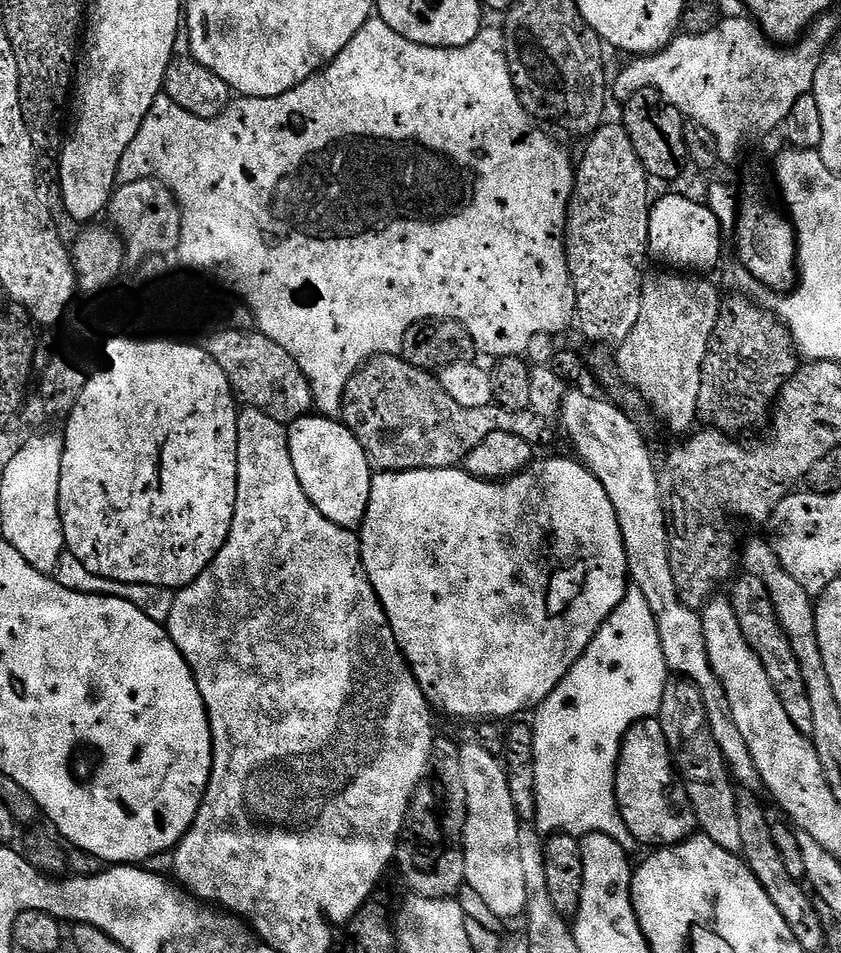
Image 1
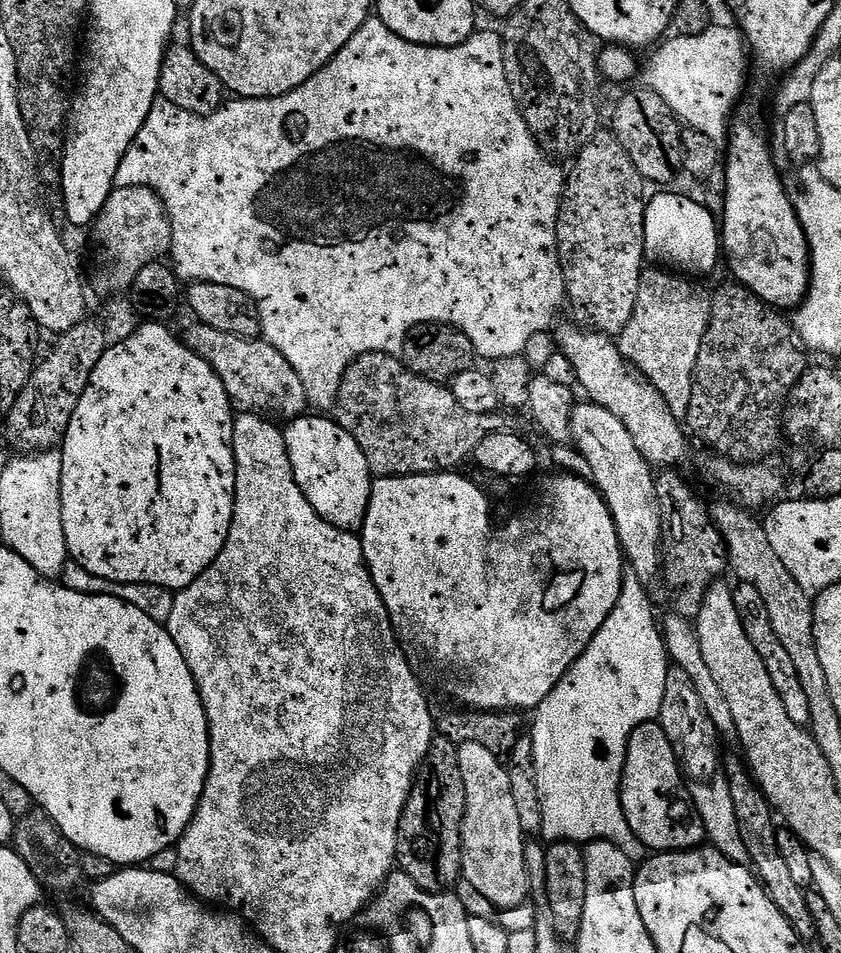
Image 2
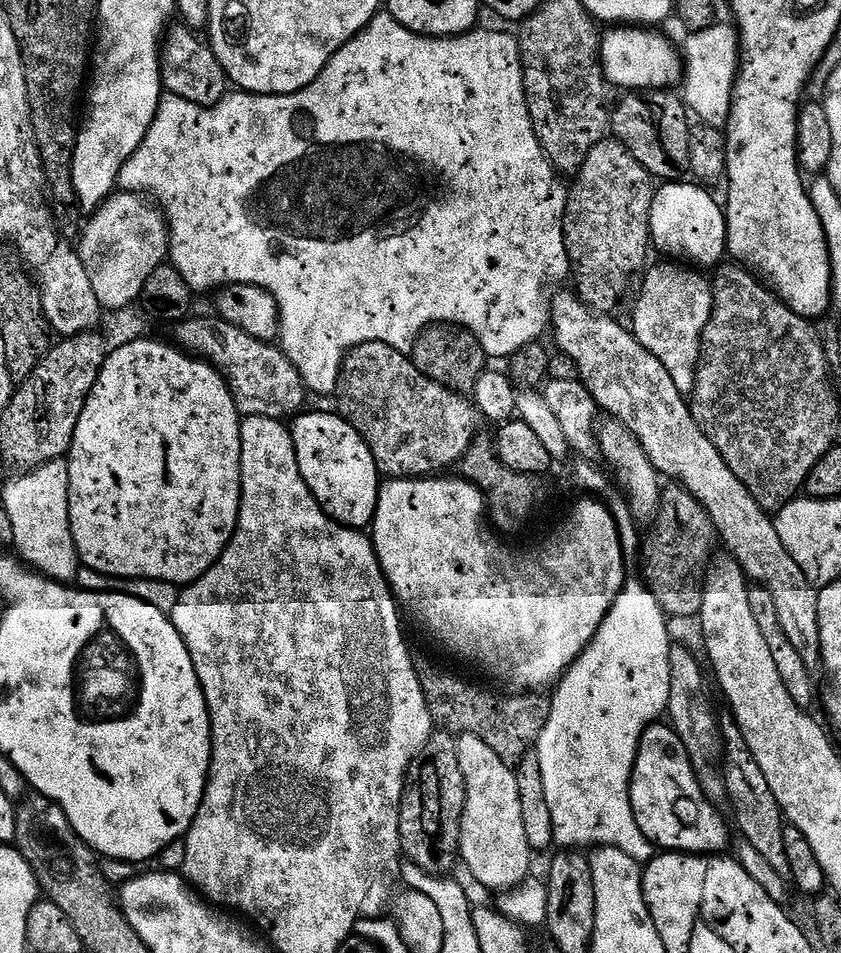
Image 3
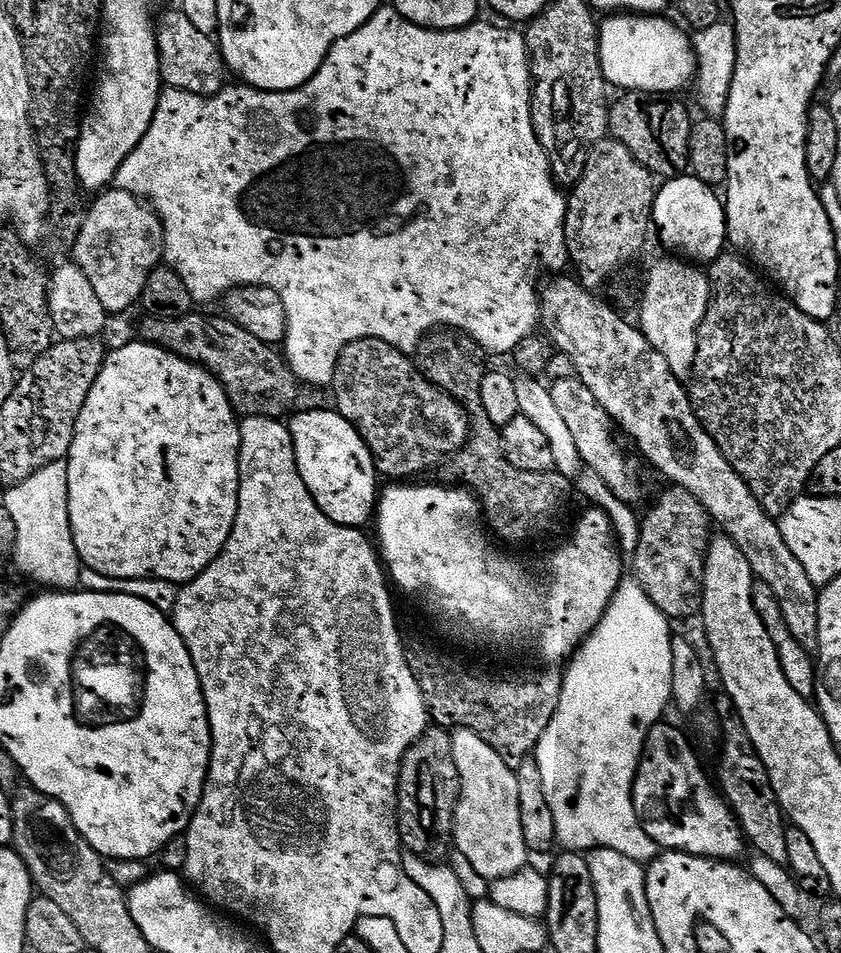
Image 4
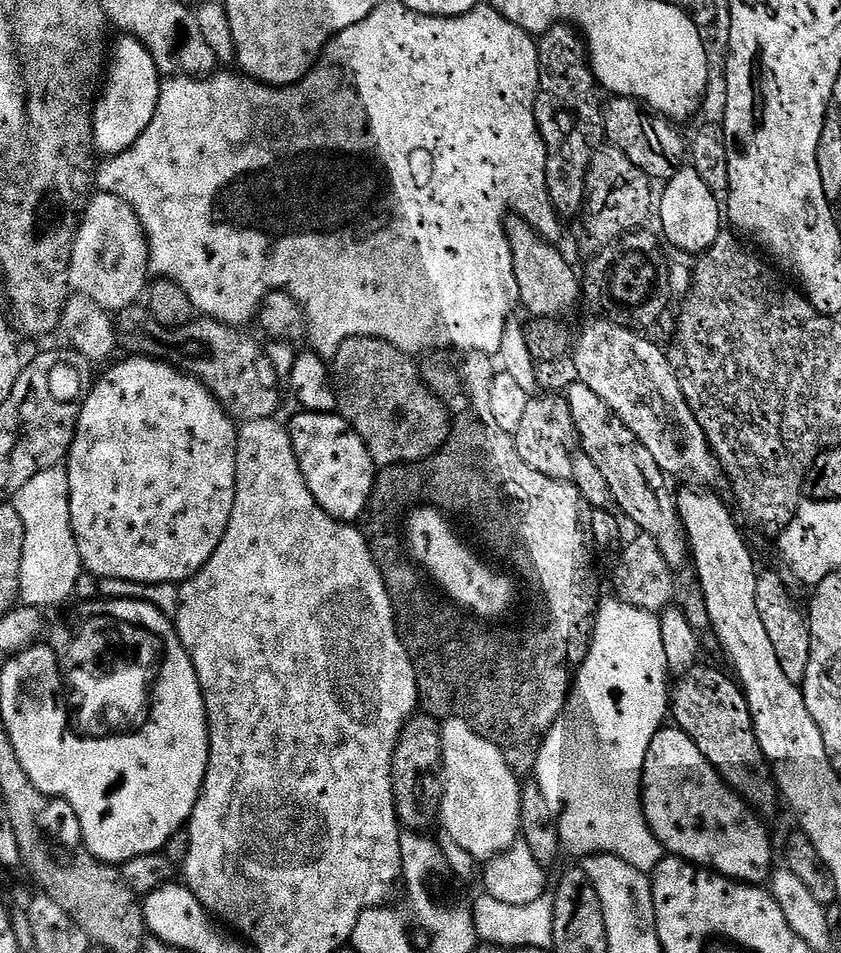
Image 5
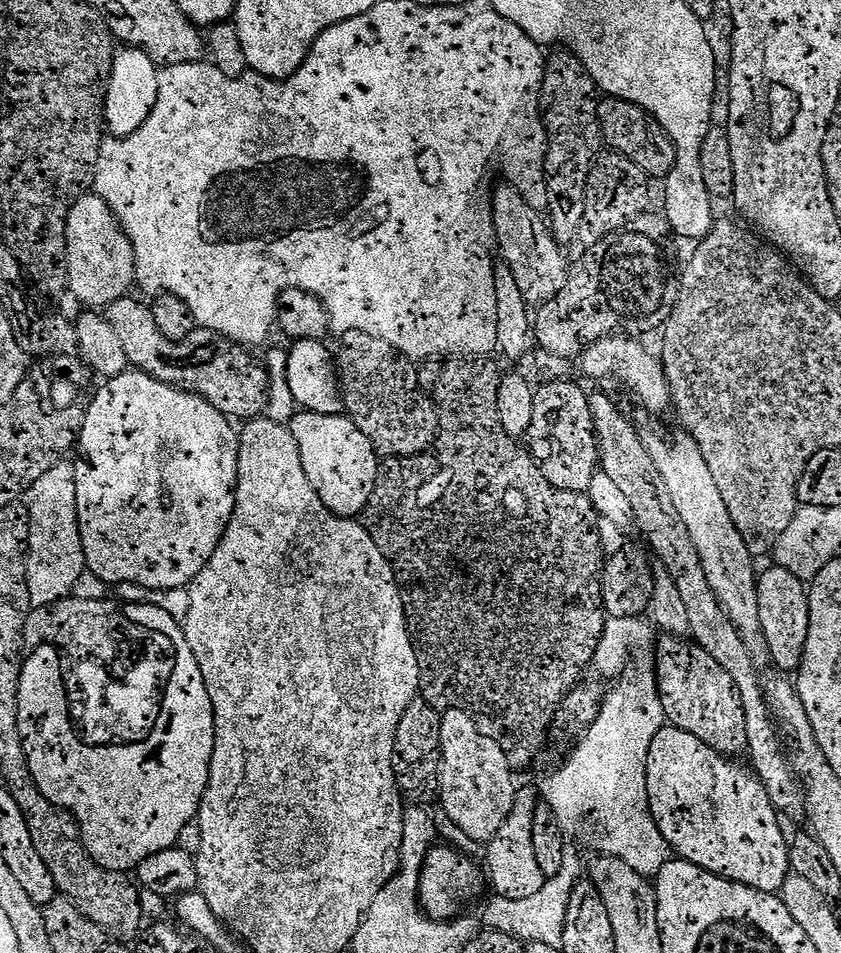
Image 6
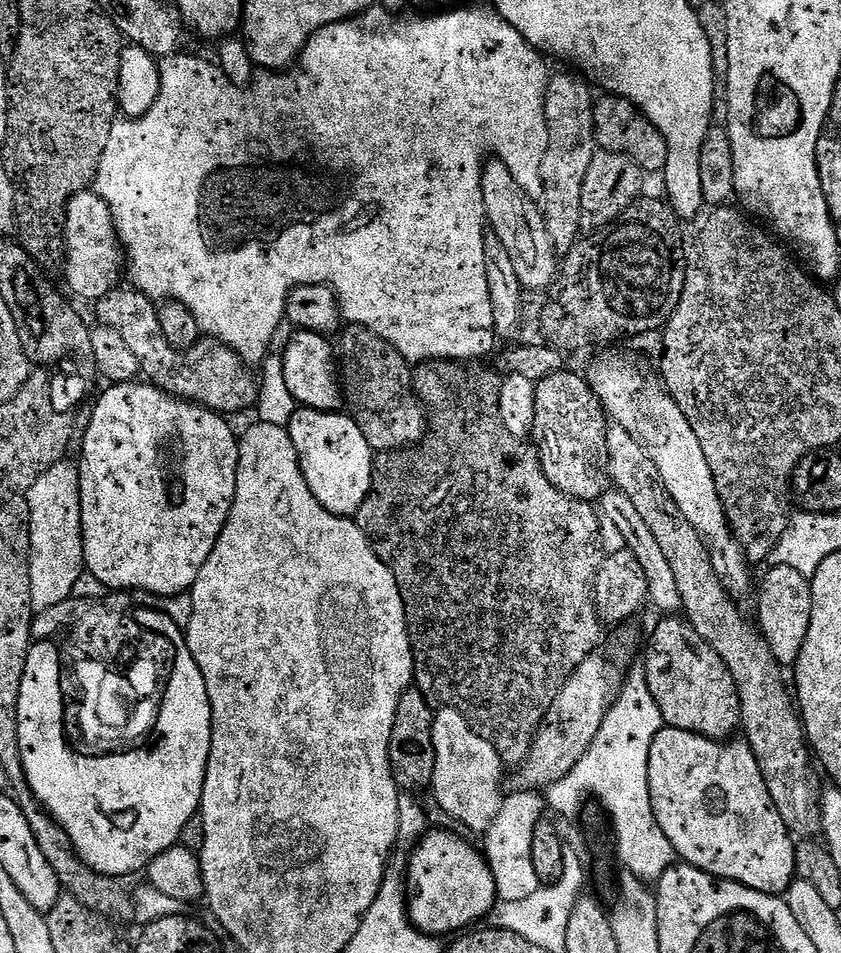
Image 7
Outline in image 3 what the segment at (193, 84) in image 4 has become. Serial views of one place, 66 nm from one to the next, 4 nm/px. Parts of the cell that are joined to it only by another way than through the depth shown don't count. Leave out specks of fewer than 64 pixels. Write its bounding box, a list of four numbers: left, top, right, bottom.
[160,26,230,108]

